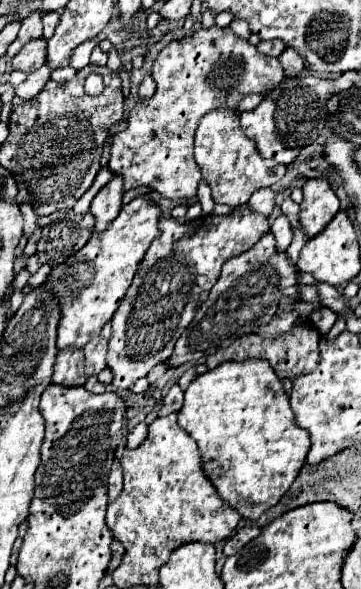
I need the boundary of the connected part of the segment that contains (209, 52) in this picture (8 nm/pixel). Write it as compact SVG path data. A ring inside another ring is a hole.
M212 26L200 28L164 46L152 66L152 78L156 82L156 94L146 102L138 102L130 112L128 128L112 138L108 170L124 180L124 190L150 186L166 198L194 198L200 182L200 168L194 164L194 132L200 116L212 108L236 108L236 104L248 94L270 92L284 80L284 72L278 58L258 52L256 46L236 36L230 28Z

